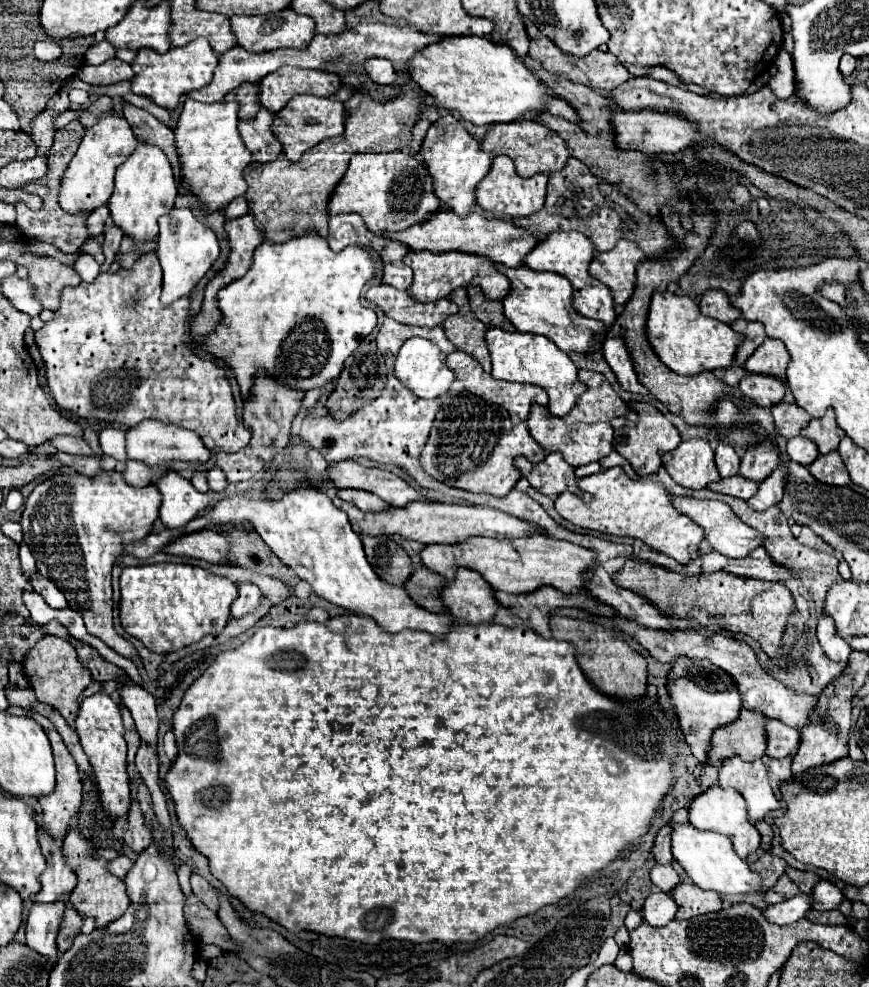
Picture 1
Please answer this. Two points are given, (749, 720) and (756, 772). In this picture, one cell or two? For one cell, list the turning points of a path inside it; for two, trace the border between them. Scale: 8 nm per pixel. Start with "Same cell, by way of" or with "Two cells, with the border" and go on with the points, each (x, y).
Two cells, with the border (719, 763), (721, 761), (724, 761), (726, 758), (737, 755), (739, 755), (739, 757), (742, 757), (744, 760), (747, 761), (761, 759)

